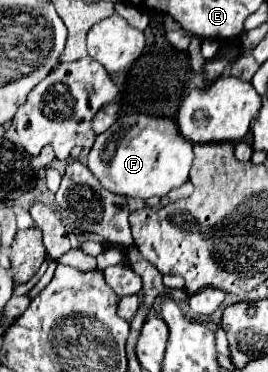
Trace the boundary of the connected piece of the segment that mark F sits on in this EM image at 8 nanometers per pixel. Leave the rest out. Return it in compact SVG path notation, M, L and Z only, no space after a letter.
M132 113L120 117L108 131L96 137L88 155L88 169L104 189L126 197L148 199L164 197L186 183L192 159L192 143L178 133L172 119Z

